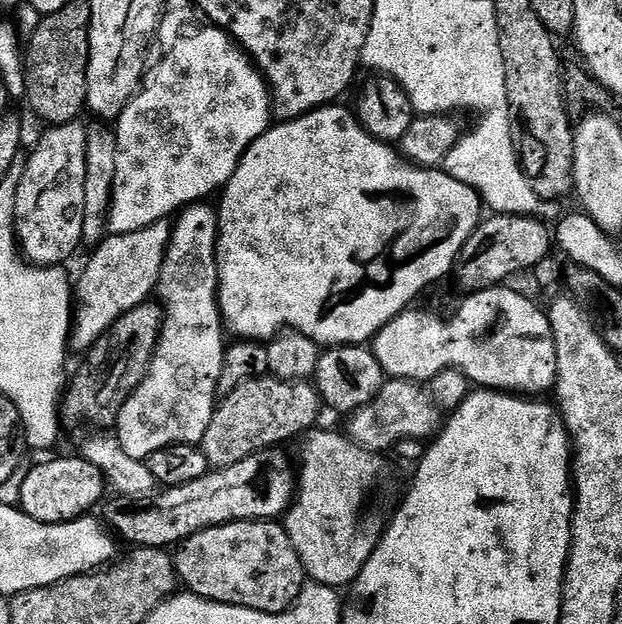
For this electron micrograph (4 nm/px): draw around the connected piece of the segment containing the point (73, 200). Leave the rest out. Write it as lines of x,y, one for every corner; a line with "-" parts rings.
71,121
65,125
54,125
45,128
45,133
41,135
40,142
36,145
36,150
24,161
24,174
20,177
18,191
16,192
16,239
23,256
33,265
41,267
60,267
65,264
64,260
75,251
81,248
83,242
83,204
85,202
85,182
86,182
86,147
88,130
84,125

